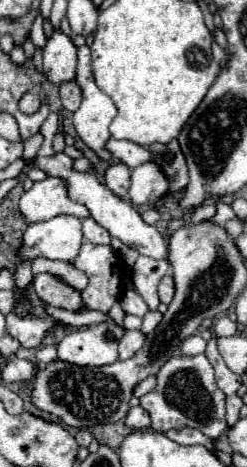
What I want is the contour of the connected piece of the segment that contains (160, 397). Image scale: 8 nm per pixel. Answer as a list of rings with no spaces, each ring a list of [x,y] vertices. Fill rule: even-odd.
[[[205,355],[171,357],[157,373],[157,387],[141,397],[139,403],[151,417],[155,431],[169,431],[177,427],[199,429],[211,439],[217,439],[225,429],[225,395],[215,385],[215,375]]]

